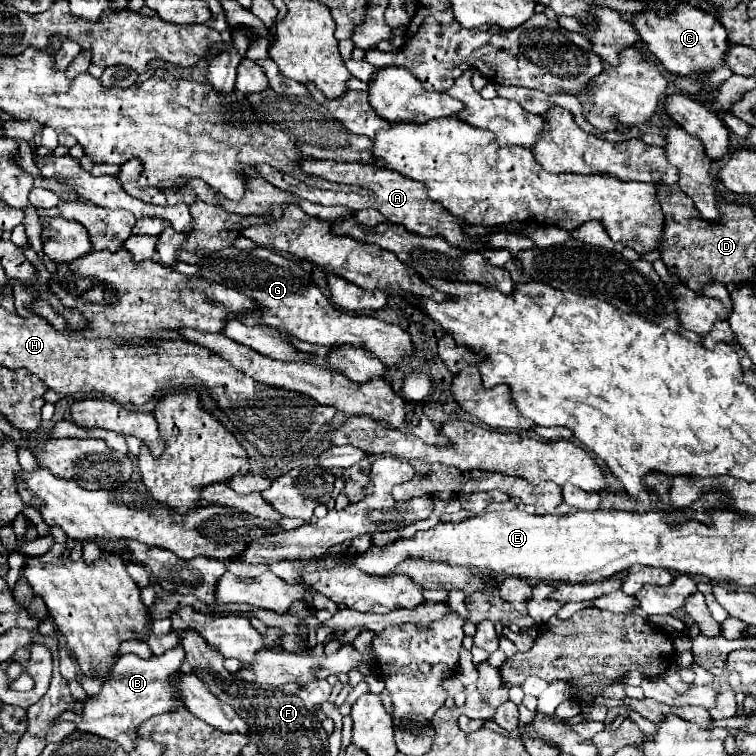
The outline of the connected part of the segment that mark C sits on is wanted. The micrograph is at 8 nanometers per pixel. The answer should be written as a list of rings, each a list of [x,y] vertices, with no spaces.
[[[681,2],[677,8],[669,10],[665,16],[655,14],[653,10],[643,12],[641,16],[631,16],[631,24],[641,36],[643,46],[663,64],[671,74],[693,74],[693,72],[713,72],[723,62],[729,48],[725,26],[709,12]]]

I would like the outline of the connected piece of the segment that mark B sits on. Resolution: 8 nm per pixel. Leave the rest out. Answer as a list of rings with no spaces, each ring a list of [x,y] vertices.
[[[181,644],[173,650],[167,650],[163,656],[153,656],[149,660],[141,660],[135,654],[125,654],[113,666],[113,676],[103,682],[101,692],[91,696],[85,702],[85,710],[81,714],[65,712],[55,722],[71,722],[77,724],[77,730],[89,732],[107,740],[121,744],[125,750],[133,750],[133,740],[137,738],[137,726],[151,716],[177,710],[185,706],[181,694],[169,686],[169,676],[177,674],[181,662],[185,660],[185,652]]]

